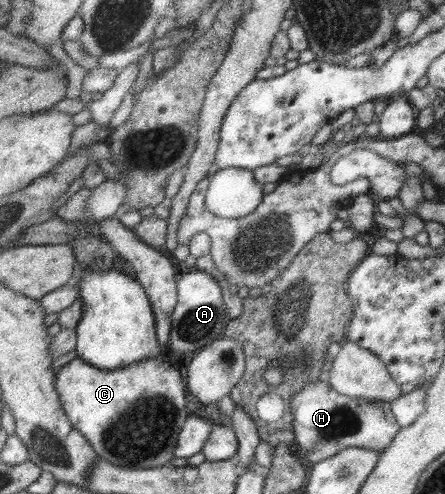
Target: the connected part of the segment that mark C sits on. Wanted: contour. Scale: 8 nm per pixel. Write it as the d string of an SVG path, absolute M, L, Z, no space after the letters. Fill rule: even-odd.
M76 356L58 368L53 385L68 422L88 441L99 459L124 468L170 465L178 434L190 412L186 410L184 382L180 372L168 362L162 362L162 356L142 359L114 370L93 367Z

